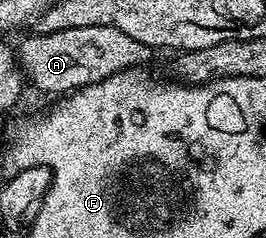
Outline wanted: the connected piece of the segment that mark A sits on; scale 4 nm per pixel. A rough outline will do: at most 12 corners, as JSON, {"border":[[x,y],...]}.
{"border":[[118,27],[33,33],[16,60],[31,88],[67,95],[144,67]]}

